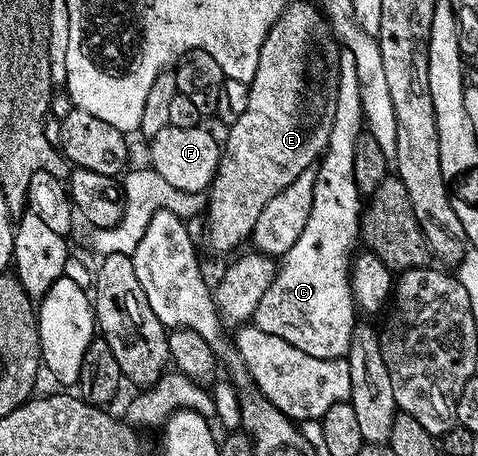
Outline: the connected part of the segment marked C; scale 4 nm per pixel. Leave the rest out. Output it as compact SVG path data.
M338 119L333 123L322 164L315 170L314 199L310 217L306 219L306 227L302 227L298 243L294 243L294 247L290 247L290 251L284 254L278 269L278 278L270 283L266 295L262 295L254 311L254 324L258 328L270 335L278 335L278 339L286 339L286 343L298 347L298 351L306 351L306 355L314 355L318 359L347 358L348 348L352 345L352 332L358 324L358 310L356 300L352 298L350 276L354 250L357 248L355 245L358 245L360 235L362 212L362 194L352 170L357 140L358 134L350 122Z

